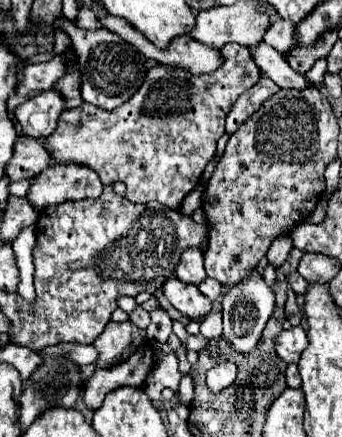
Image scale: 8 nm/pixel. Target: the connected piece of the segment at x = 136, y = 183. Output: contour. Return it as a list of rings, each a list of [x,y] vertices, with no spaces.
[[[228,43],[220,51],[224,63],[210,75],[190,75],[188,71],[158,65],[148,71],[146,83],[142,83],[138,93],[112,111],[94,107],[90,103],[62,111],[56,131],[44,139],[44,147],[50,153],[52,161],[90,167],[98,173],[104,185],[122,181],[128,187],[128,199],[134,203],[160,201],[170,209],[178,209],[182,205],[182,199],[200,183],[198,179],[202,177],[206,163],[214,157],[216,143],[224,135],[224,121],[228,111],[236,103],[236,99],[260,79],[260,69],[252,61],[252,55],[246,47]]]

